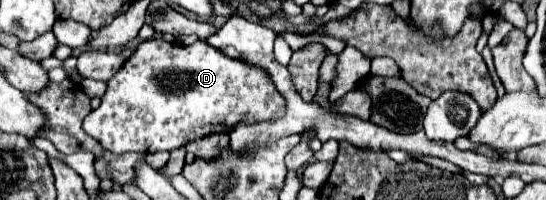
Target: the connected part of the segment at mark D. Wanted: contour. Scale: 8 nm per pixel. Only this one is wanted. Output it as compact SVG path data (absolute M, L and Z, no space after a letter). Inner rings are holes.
M150 38L136 46L134 54L116 70L116 74L106 82L108 88L100 98L100 106L92 110L84 118L84 130L96 138L102 148L122 154L122 152L162 152L182 148L192 140L218 134L232 132L240 122L258 124L270 122L274 118L282 118L286 112L284 96L274 88L270 74L244 60L228 58L222 50L206 44L176 44L166 42L162 38Z

